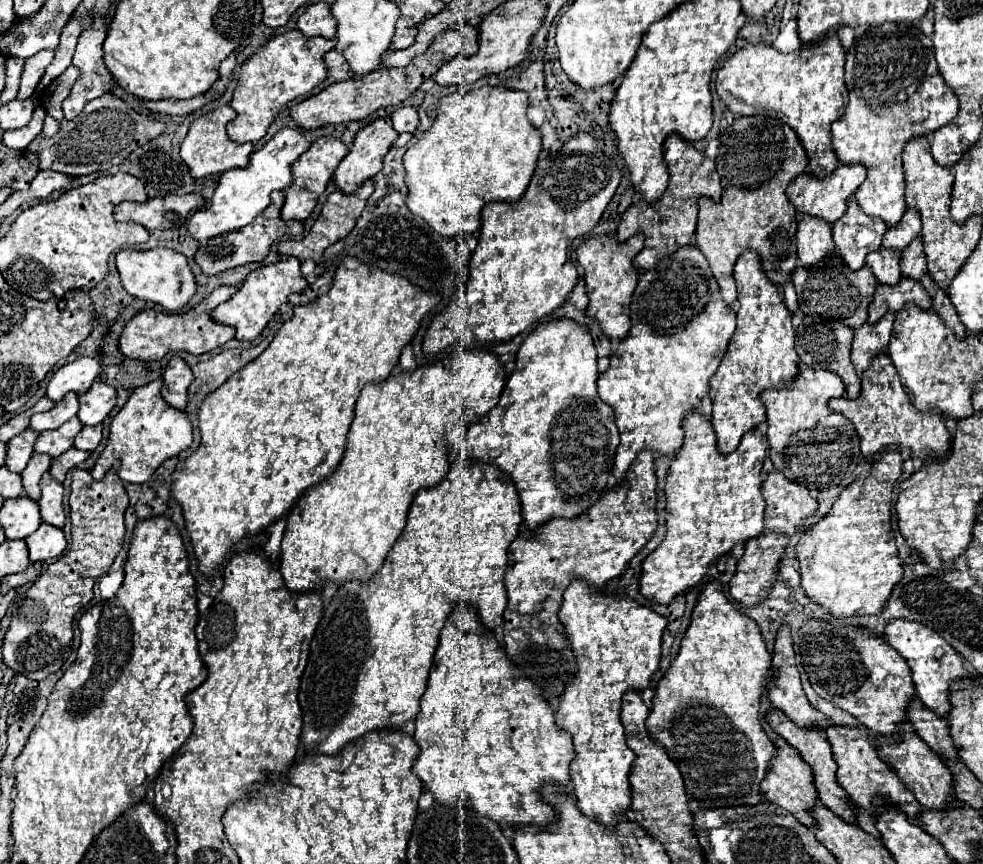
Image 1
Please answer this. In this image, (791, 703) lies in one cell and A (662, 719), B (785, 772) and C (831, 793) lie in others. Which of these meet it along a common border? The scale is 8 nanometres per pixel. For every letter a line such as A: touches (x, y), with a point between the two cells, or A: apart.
A: touches (772, 672)
B: apart
C: touches (795, 722)

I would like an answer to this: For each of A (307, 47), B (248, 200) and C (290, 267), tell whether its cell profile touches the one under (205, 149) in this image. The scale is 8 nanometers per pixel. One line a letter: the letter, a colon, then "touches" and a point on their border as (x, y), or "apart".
A: touches (233, 139)
B: touches (239, 167)
C: apart

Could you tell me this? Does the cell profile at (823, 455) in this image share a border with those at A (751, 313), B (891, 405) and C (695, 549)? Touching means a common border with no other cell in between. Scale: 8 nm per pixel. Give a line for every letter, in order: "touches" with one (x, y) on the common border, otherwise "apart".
A: touches (775, 388)
B: touches (850, 422)
C: touches (768, 444)

